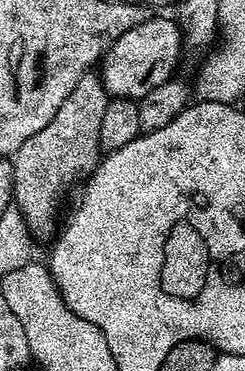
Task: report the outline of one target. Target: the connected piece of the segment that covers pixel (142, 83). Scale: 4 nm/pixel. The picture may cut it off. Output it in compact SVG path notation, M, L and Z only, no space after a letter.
M150 17L127 29L123 37L108 47L99 63L101 81L110 96L140 101L147 93L151 93L151 89L170 82L172 75L169 74L176 69L181 51L183 52L181 31L176 22L172 18Z

